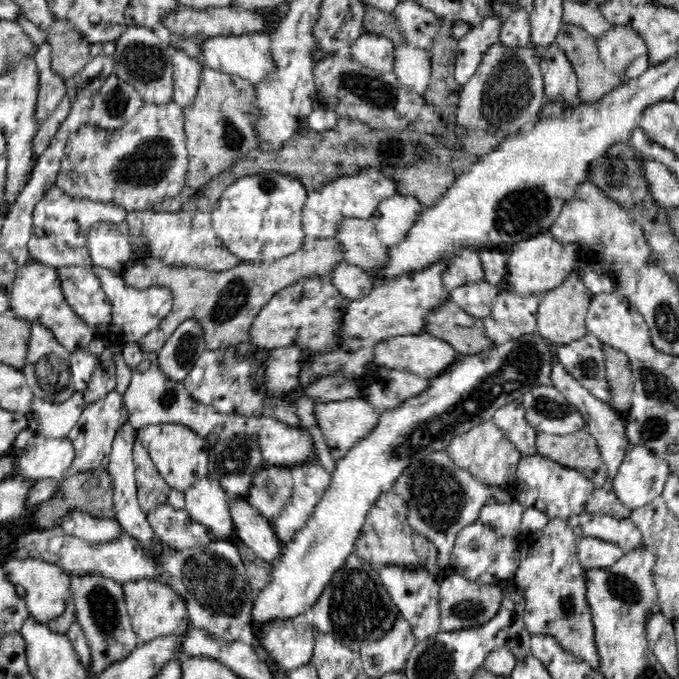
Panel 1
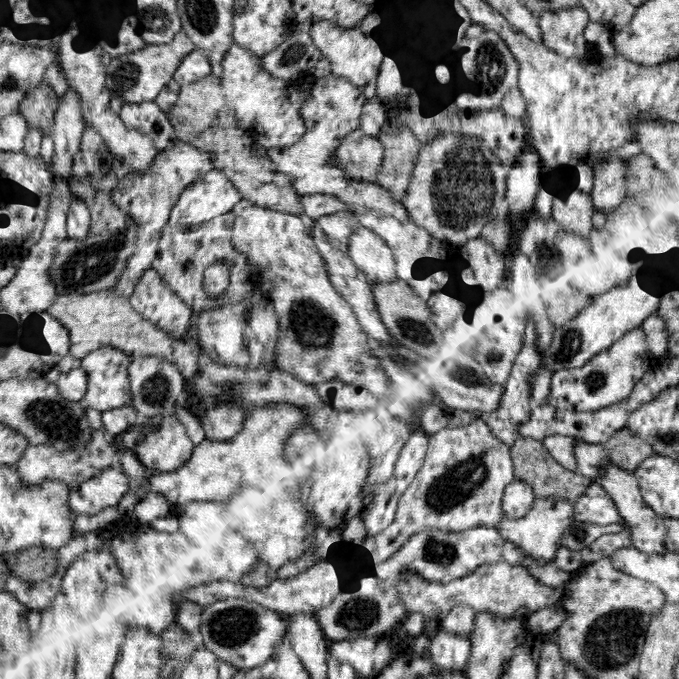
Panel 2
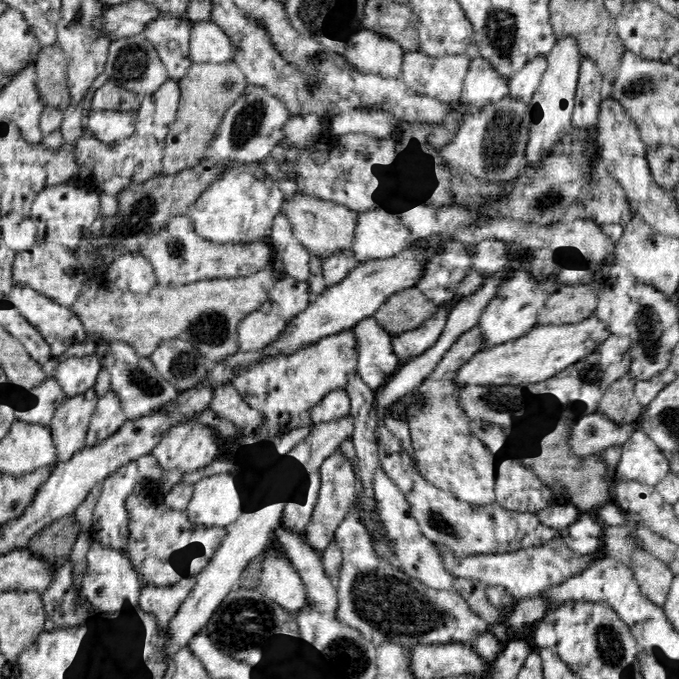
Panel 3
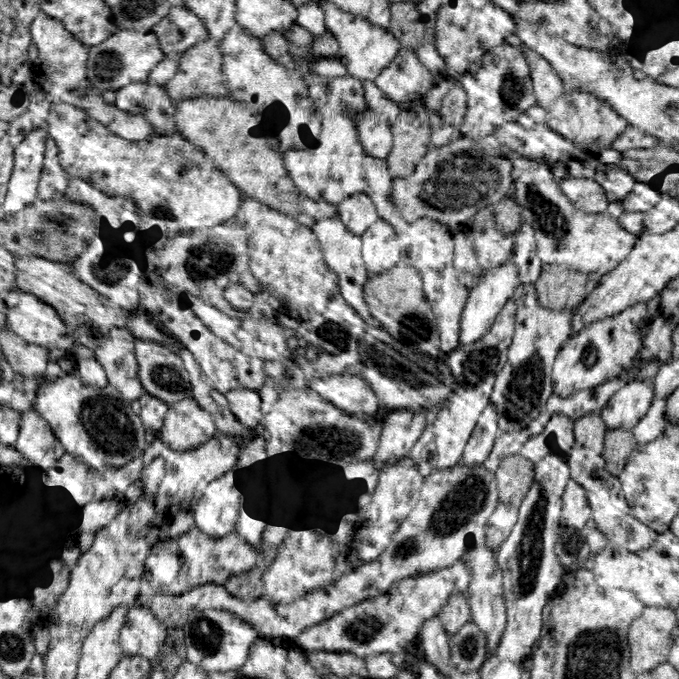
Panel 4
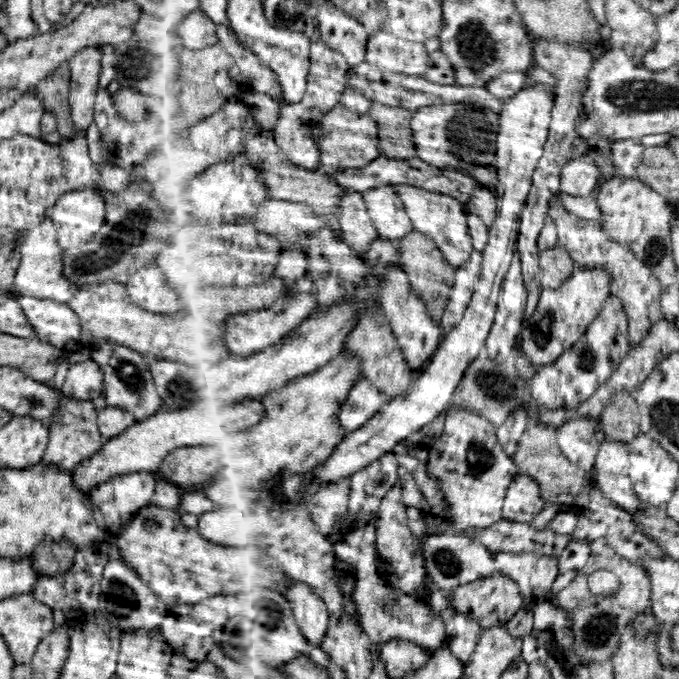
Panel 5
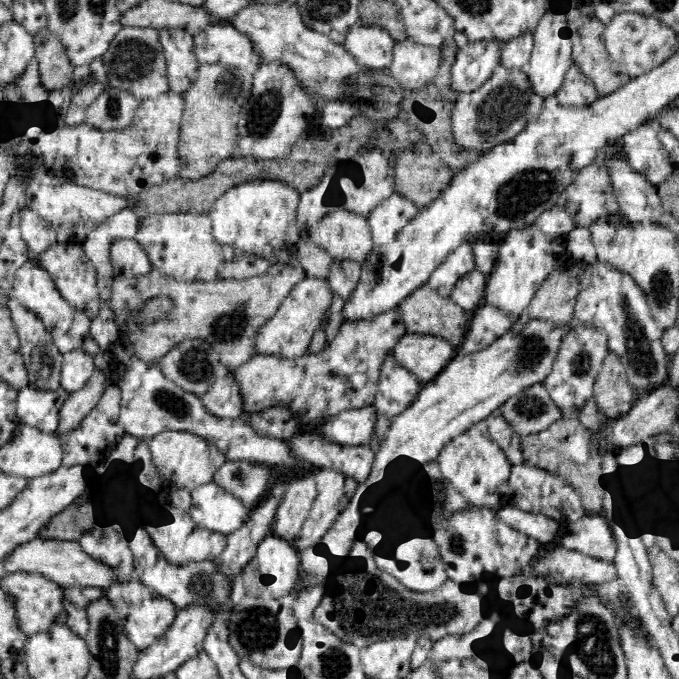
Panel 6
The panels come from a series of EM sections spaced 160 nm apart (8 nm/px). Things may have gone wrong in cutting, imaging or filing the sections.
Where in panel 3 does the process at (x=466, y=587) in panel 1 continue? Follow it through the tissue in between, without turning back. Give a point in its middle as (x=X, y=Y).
(x=389, y=607)

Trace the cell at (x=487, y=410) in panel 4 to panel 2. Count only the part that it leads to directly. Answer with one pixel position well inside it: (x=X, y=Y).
(x=515, y=410)

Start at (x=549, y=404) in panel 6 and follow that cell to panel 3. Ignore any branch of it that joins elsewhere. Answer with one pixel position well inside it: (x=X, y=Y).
(x=505, y=405)

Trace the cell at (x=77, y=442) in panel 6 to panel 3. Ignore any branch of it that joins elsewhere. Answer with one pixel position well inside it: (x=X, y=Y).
(x=109, y=416)

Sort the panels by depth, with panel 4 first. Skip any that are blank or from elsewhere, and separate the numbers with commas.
4, 2, 5, 3, 6, 1

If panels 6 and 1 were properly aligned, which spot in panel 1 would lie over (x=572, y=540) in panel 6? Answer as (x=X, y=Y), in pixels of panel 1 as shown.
(x=571, y=536)

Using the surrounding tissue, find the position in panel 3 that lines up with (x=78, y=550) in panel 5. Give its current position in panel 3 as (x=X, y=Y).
(x=70, y=550)

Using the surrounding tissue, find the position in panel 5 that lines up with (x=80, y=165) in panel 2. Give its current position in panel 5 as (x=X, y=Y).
(x=82, y=155)

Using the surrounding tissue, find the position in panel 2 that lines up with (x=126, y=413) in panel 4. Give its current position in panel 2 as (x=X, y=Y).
(x=94, y=419)

